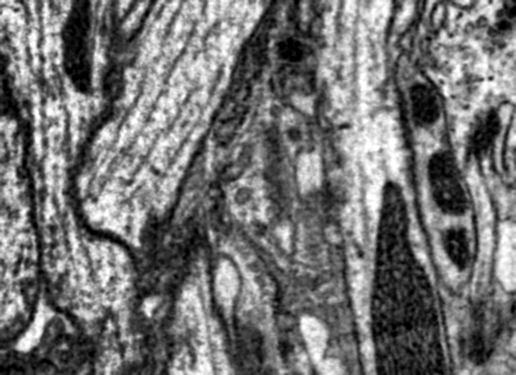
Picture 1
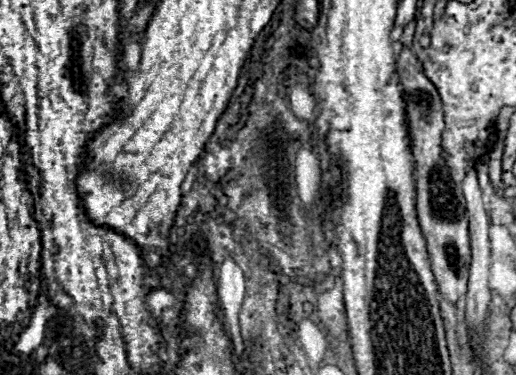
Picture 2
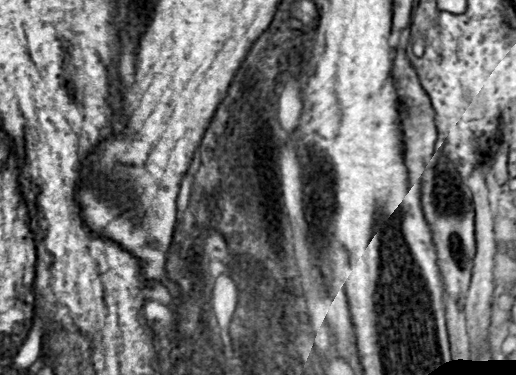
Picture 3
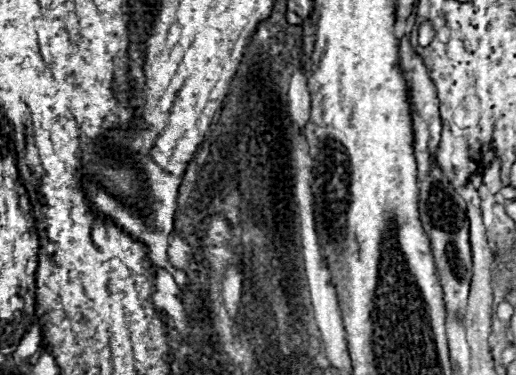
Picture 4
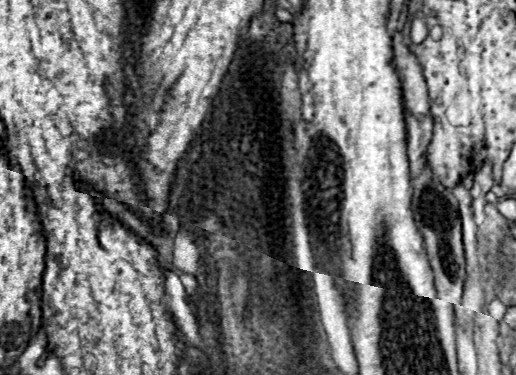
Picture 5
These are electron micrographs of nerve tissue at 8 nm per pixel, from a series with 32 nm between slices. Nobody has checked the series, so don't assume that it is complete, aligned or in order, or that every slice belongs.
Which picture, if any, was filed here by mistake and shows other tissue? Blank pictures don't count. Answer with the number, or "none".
none

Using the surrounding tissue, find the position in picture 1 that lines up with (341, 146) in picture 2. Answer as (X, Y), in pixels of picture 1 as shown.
(341, 142)

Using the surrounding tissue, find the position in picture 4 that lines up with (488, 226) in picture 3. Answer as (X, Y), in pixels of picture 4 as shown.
(483, 235)

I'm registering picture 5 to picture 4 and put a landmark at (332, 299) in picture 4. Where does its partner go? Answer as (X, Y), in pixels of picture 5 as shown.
(339, 301)

